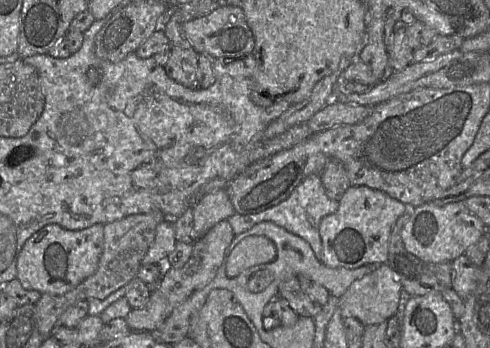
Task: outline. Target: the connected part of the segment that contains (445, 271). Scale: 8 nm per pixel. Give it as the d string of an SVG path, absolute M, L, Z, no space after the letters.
M406 205L405 212L394 223L386 263L399 279L403 290L411 296L422 296L432 291L441 292L451 288L453 269L451 262L425 262L404 248L401 229L414 208Z

